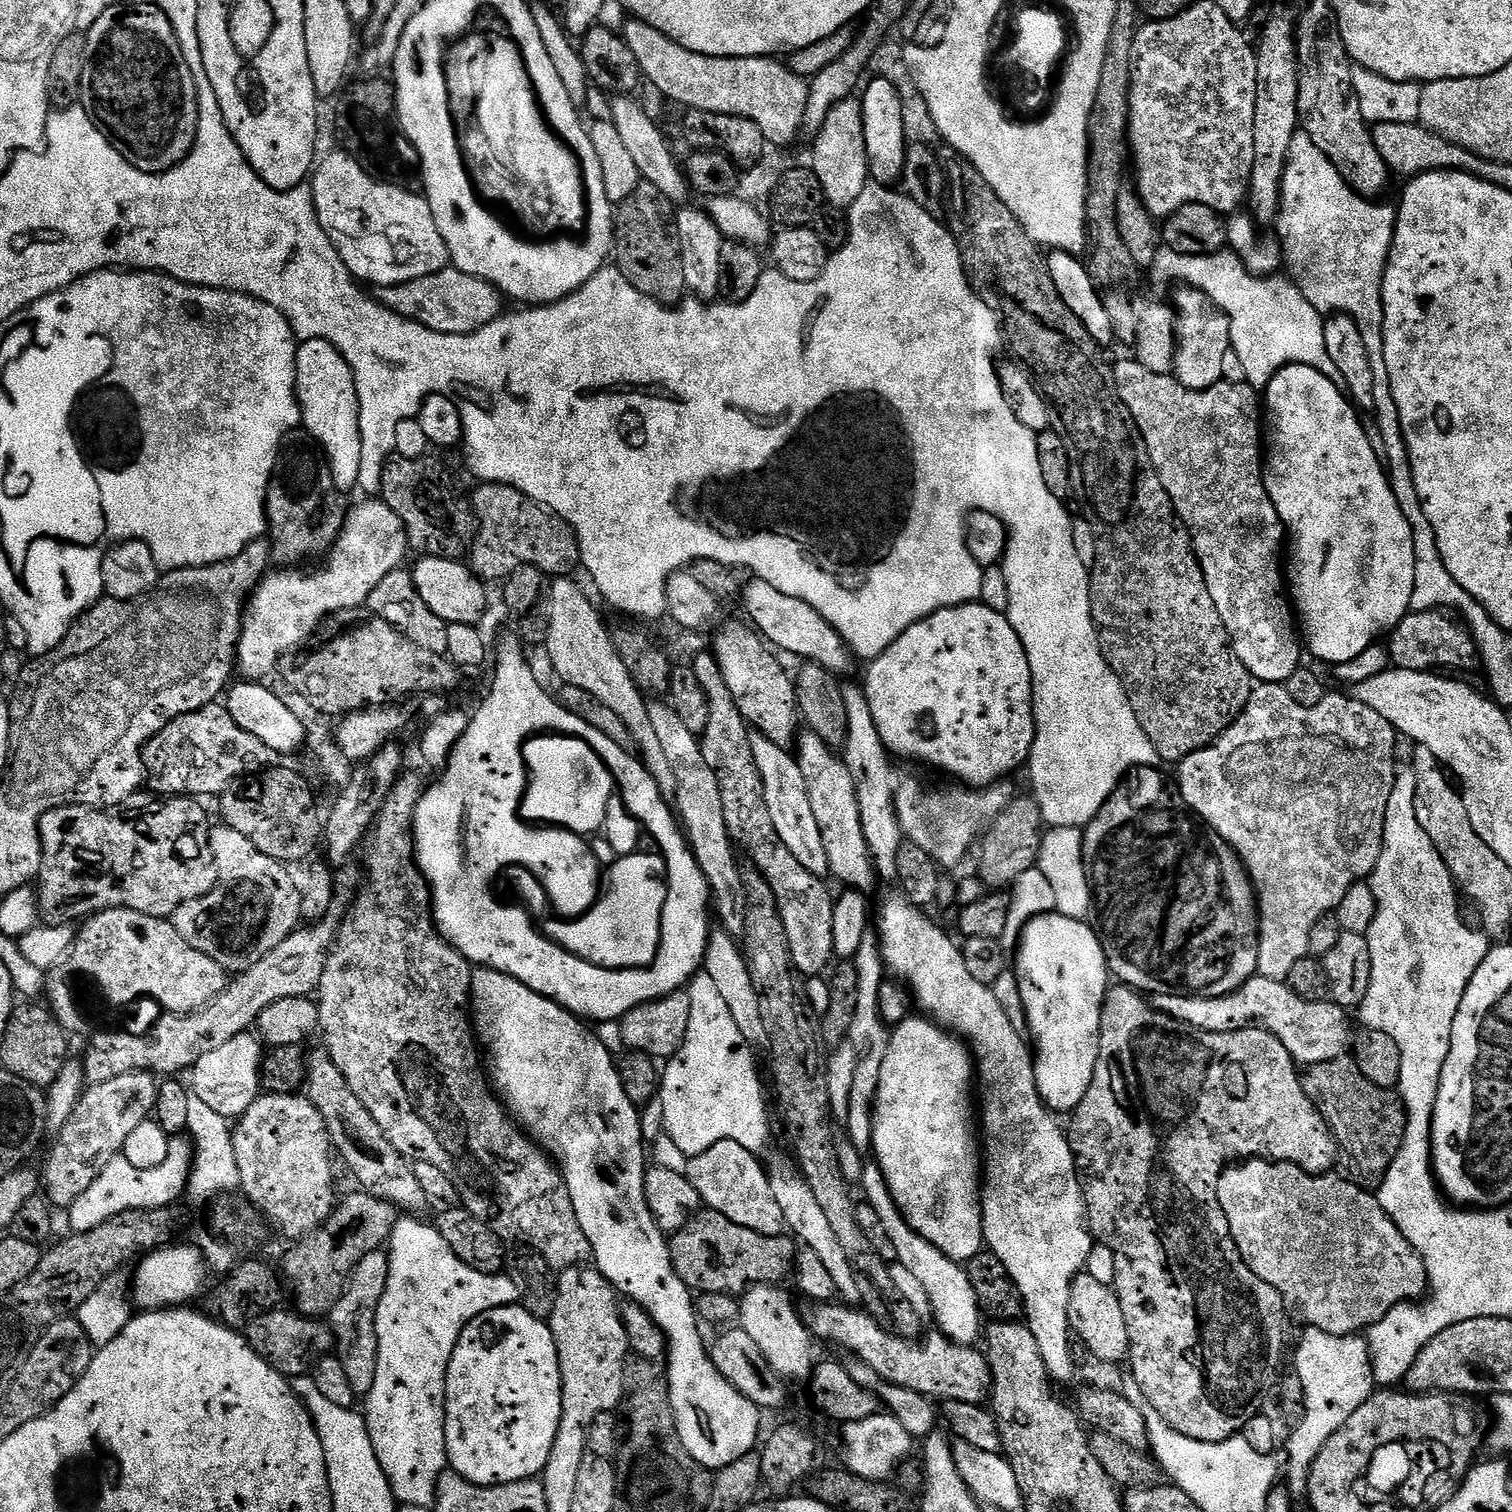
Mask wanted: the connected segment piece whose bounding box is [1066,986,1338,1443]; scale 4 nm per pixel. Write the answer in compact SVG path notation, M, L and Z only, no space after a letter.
M1112 986L1104 993L1104 1005L1100 1008L1100 1031L1096 1033L1096 1065L1092 1071L1092 1081L1080 1105L1071 1113L1072 1129L1069 1127L1066 1135L1068 1143L1072 1145L1072 1157L1076 1160L1078 1192L1082 1197L1088 1230L1095 1243L1104 1244L1114 1256L1114 1291L1122 1308L1122 1318L1128 1335L1126 1360L1127 1363L1132 1363L1132 1376L1136 1379L1141 1394L1148 1399L1151 1411L1162 1417L1178 1434L1194 1438L1198 1442L1222 1442L1243 1429L1250 1412L1248 1407L1255 1402L1256 1395L1264 1384L1268 1331L1275 1326L1280 1308L1282 1309L1280 1295L1269 1284L1259 1280L1241 1260L1236 1244L1228 1232L1228 1223L1224 1221L1223 1212L1210 1203L1210 1185L1222 1166L1229 1163L1228 1156L1281 1160L1298 1166L1303 1172L1313 1174L1328 1174L1333 1171L1338 1155L1336 1139L1314 1102L1310 1102L1310 1098L1302 1090L1300 1078L1298 1065L1282 1046L1282 1042L1278 1042L1259 1026L1240 1026L1230 1032L1197 1032L1165 1012L1158 1011L1141 993L1127 986Z

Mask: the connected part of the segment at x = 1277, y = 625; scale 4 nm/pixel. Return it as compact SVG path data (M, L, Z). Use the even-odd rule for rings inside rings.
M1128 358L1128 360L1120 360L1116 365L1112 368L1112 376L1110 372L1110 380L1114 385L1115 395L1118 397L1119 403L1122 405L1123 411L1127 413L1130 417L1131 423L1134 425L1135 431L1138 433L1139 439L1142 441L1143 451L1146 453L1147 463L1150 465L1153 472L1155 472L1156 476L1162 482L1162 486L1166 490L1166 494L1170 498L1170 502L1172 503L1172 509L1176 511L1177 517L1186 529L1188 533L1189 540L1192 541L1192 550L1196 554L1196 560L1200 564L1200 569L1202 570L1202 574L1204 575L1204 585L1206 586L1206 590L1210 594L1210 598L1214 602L1214 606L1218 610L1218 618L1222 618L1222 622L1224 623L1224 629L1228 631L1228 639L1230 641L1230 647L1233 652L1235 652L1236 657L1240 659L1242 662L1242 666L1248 671L1249 676L1252 677L1253 681L1263 682L1266 684L1283 684L1285 680L1290 678L1290 674L1294 674L1297 668L1301 667L1302 660L1300 660L1300 648L1302 652L1302 644L1298 639L1298 628L1294 623L1293 613L1290 611L1289 601L1286 599L1286 584L1282 579L1282 564L1280 568L1280 543L1285 543L1286 540L1286 529L1283 524L1280 523L1280 515L1276 513L1274 510L1272 503L1270 502L1270 498L1266 494L1266 490L1264 489L1264 474L1262 471L1262 404L1258 399L1257 389L1253 388L1251 384L1247 382L1237 382L1237 383L1227 383L1221 382L1215 384L1214 386L1210 386L1206 390L1190 390L1186 386L1182 386L1180 381L1173 378L1171 375L1163 376L1162 374L1154 374L1150 370L1146 370L1146 366L1142 366L1139 362L1136 361L1135 358Z

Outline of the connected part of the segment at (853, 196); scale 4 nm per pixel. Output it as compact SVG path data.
M847 98L838 102L828 114L822 126L814 134L812 144L812 173L818 178L820 190L825 201L833 204L833 209L847 210L870 183L868 155L864 142L864 123L860 114L860 102Z

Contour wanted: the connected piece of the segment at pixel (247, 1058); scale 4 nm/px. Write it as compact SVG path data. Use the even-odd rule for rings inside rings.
M245 1034L230 1038L226 1046L218 1046L218 1050L206 1054L206 1058L198 1058L198 1062L190 1070L192 1086L190 1092L195 1099L206 1102L210 1110L214 1110L221 1118L239 1118L256 1097L261 1095L260 1062L262 1044L255 1035Z

